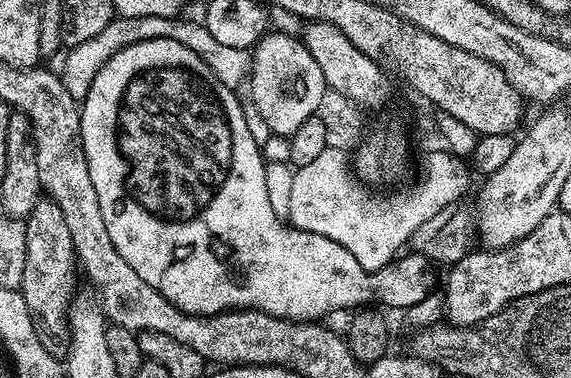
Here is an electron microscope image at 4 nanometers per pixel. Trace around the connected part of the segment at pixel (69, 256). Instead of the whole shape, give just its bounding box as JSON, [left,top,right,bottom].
[19,199,78,351]

